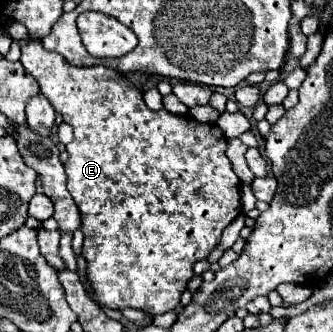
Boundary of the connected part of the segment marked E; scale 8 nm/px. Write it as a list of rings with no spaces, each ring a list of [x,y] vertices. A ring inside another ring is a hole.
[[[29,41],[23,49],[21,49],[21,63],[25,67],[27,73],[31,73],[41,91],[45,93],[45,97],[51,101],[51,105],[55,107],[57,113],[63,115],[63,121],[69,123],[73,127],[73,141],[67,145],[67,153],[69,159],[65,163],[65,173],[67,173],[67,189],[73,195],[73,201],[77,203],[79,211],[81,211],[81,229],[85,233],[85,241],[83,241],[83,257],[87,259],[87,277],[91,281],[91,285],[97,291],[99,301],[105,307],[111,309],[139,309],[145,311],[149,315],[159,315],[159,313],[167,313],[171,309],[179,307],[179,299],[183,289],[187,287],[189,279],[193,277],[193,263],[199,259],[207,259],[211,249],[219,243],[223,229],[241,213],[241,195],[239,195],[239,187],[241,181],[237,179],[237,175],[231,169],[231,163],[225,155],[225,147],[227,147],[227,139],[223,135],[223,131],[213,125],[213,123],[199,123],[195,121],[191,115],[171,115],[165,109],[161,111],[151,111],[145,101],[143,101],[143,93],[119,71],[105,67],[105,65],[93,65],[93,67],[75,67],[69,65],[59,53],[49,53],[41,47],[41,41]]]

